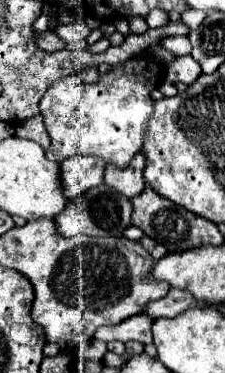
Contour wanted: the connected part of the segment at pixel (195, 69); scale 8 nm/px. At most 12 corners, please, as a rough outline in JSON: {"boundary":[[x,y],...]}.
{"boundary":[[192,56],[168,64],[170,82],[192,84],[202,74]]}

